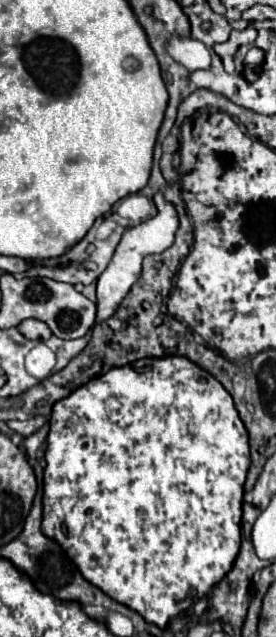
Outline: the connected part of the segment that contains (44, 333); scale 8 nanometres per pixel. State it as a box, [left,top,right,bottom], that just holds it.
[18,320,52,342]

